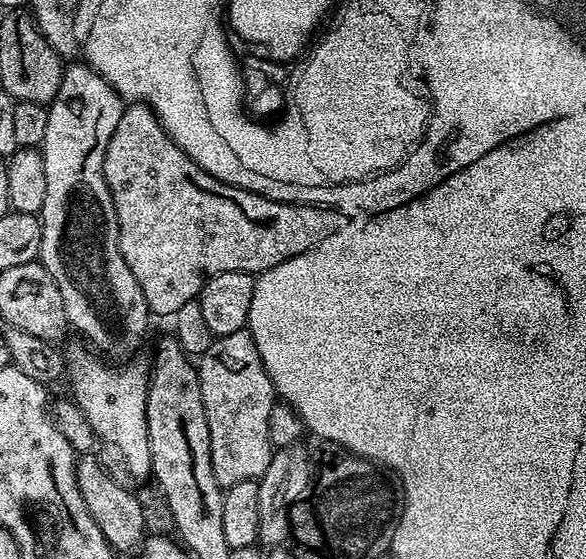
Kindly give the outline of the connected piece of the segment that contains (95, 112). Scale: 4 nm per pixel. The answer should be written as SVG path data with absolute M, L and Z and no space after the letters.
M85 64L67 65L62 71L60 88L48 104L48 132L44 132L40 147L44 160L44 184L48 184L40 215L40 261L44 268L48 268L48 276L56 280L56 288L60 288L67 323L73 329L75 326L87 338L85 341L107 359L132 357L141 348L142 337L152 321L144 292L140 292L140 284L136 284L132 268L124 264L124 256L120 252L116 208L104 180L104 156L108 152L108 140L112 140L112 132L116 132L116 124L120 124L123 109L124 99L92 67Z

